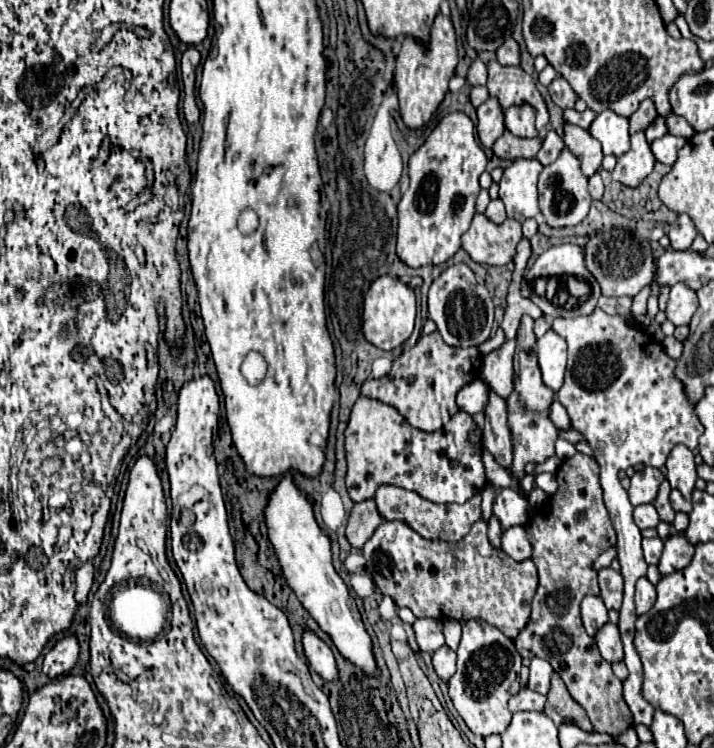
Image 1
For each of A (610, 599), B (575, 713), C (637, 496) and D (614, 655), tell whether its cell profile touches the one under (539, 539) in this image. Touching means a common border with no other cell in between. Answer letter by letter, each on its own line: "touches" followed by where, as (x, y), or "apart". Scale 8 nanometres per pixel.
A: touches (598, 582)
B: touches (575, 699)
C: apart
D: touches (599, 652)

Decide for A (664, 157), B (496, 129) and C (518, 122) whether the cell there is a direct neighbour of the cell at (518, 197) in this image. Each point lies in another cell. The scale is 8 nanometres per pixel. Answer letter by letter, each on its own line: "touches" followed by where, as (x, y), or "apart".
A: apart
B: apart
C: apart

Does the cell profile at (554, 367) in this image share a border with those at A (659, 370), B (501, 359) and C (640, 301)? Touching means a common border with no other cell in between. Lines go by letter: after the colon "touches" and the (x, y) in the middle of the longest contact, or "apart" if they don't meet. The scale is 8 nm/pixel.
A: touches (566, 355)
B: apart
C: apart

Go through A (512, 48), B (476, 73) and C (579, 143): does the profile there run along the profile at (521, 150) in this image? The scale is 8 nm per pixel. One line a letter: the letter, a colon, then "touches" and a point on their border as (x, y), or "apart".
A: apart
B: apart
C: apart

